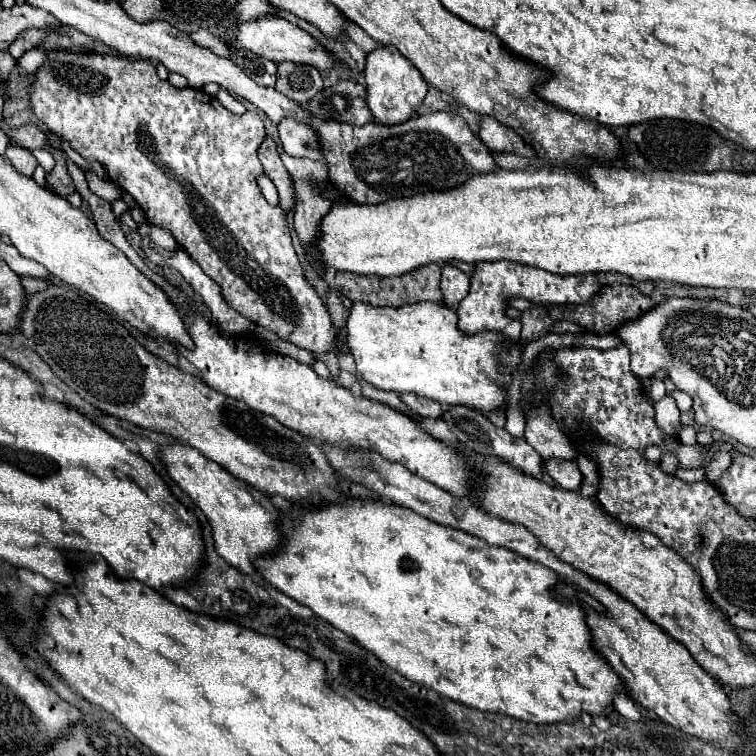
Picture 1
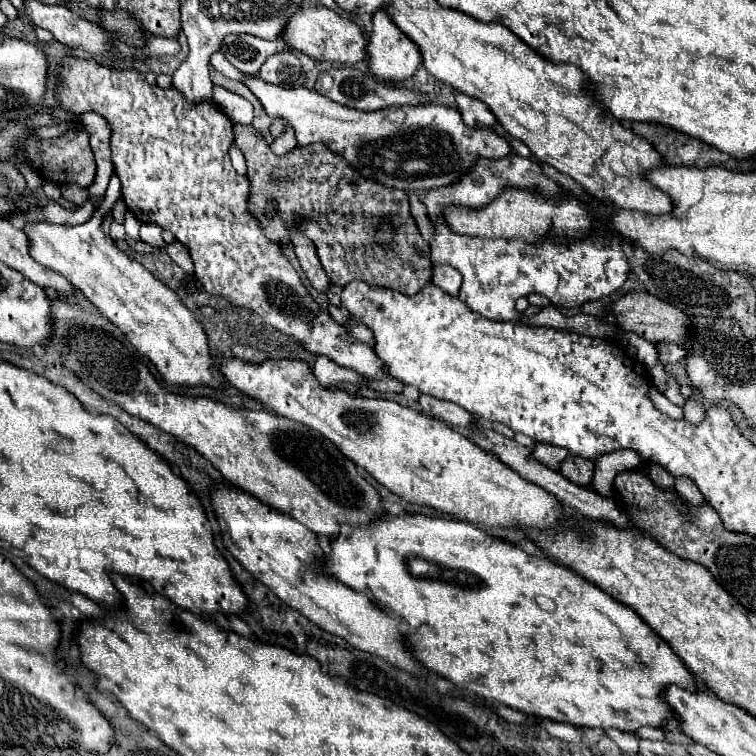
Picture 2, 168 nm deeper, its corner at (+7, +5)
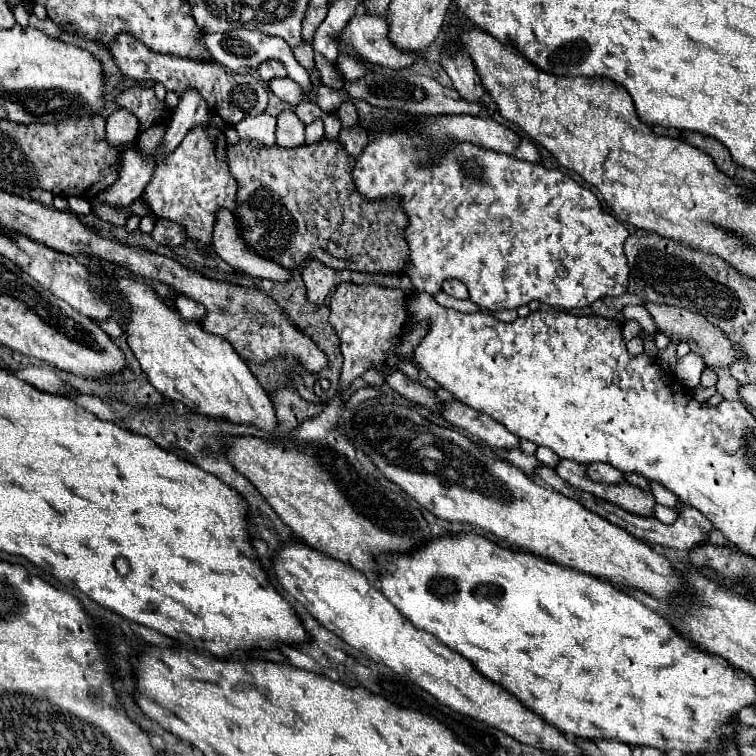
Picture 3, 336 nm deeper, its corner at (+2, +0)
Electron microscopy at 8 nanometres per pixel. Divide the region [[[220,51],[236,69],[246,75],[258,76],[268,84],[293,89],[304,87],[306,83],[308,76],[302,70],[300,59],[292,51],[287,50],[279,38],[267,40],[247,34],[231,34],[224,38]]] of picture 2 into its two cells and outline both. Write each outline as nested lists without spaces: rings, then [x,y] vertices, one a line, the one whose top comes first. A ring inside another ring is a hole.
[[[247,34],[227,35],[220,48],[236,69],[250,76],[257,76],[268,57],[284,50],[287,48],[279,38],[267,40]]]
[[[289,50],[279,51],[268,57],[257,76],[268,84],[288,89],[304,87],[308,77],[302,70],[300,59]]]

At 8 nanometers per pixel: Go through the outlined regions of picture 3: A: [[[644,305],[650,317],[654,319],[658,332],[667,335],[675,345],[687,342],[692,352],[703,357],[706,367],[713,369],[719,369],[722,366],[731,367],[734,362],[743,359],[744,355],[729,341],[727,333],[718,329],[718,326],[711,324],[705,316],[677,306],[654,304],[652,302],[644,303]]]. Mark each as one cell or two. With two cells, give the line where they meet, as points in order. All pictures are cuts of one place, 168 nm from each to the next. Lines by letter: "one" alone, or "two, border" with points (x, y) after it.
A: one

